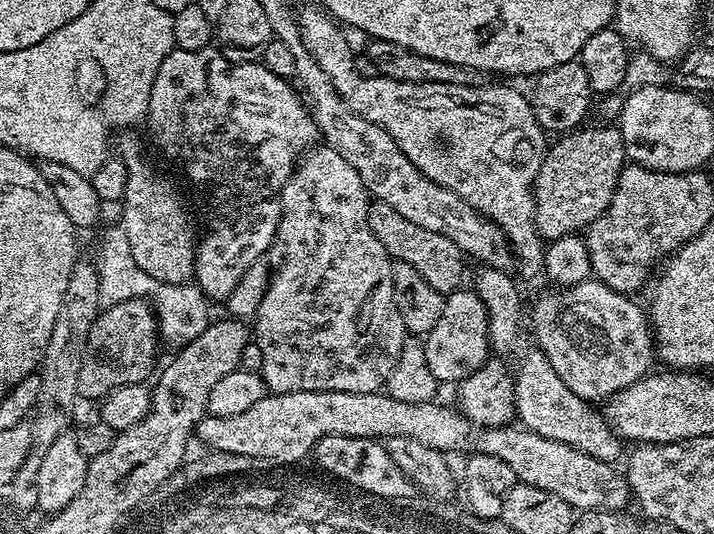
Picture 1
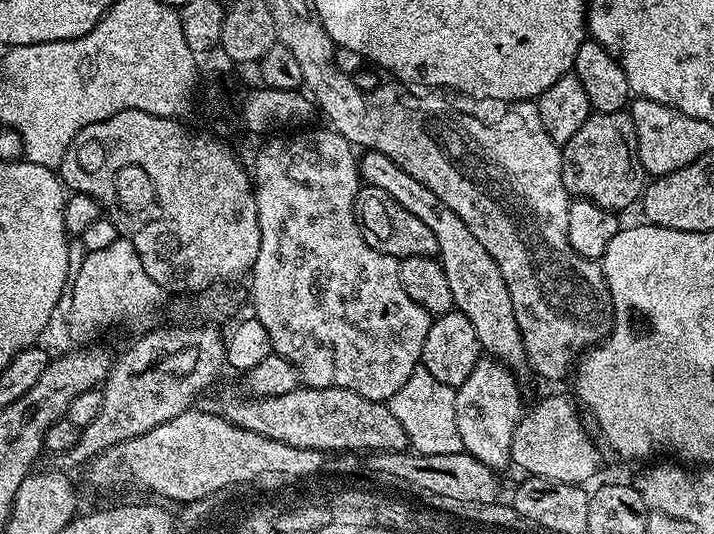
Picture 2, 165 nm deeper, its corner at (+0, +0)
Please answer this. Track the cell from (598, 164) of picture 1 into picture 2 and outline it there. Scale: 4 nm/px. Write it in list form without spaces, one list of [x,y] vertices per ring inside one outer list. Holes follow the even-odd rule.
[[[593,112],[562,148],[562,182],[569,197],[589,200],[617,214],[643,197],[646,173],[638,158],[636,131],[631,115],[623,112]]]

